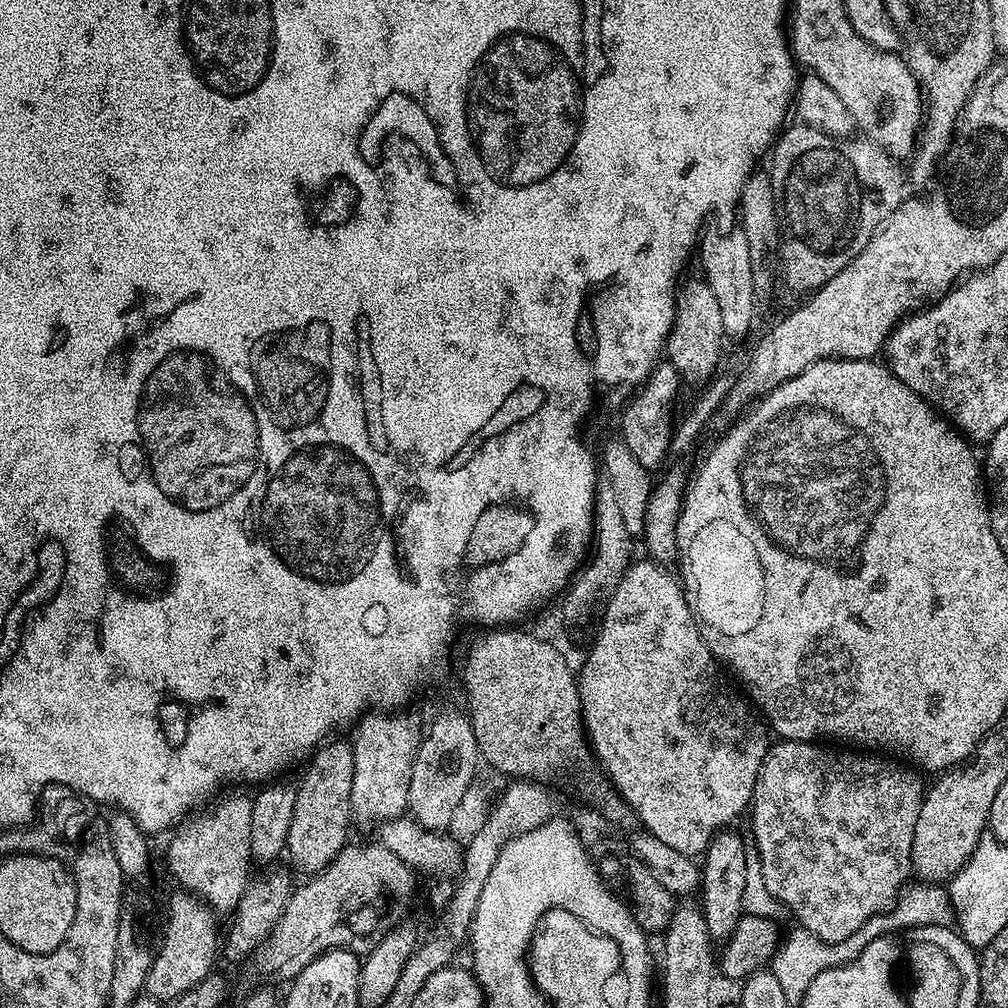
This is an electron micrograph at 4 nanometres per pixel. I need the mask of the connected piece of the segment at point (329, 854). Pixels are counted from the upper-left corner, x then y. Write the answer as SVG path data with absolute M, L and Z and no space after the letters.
M329 739L311 753L307 761L308 769L304 772L300 784L296 788L296 801L294 802L294 814L290 818L290 830L286 845L286 860L293 864L300 872L315 874L324 871L328 863L332 861L349 843L348 820L353 819L352 803L350 802L350 790L354 782L354 754L352 744L349 741Z

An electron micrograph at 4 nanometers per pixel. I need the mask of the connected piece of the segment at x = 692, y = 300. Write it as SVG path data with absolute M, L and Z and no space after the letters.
M690 280L679 287L676 295L675 316L665 344L665 357L681 379L688 385L706 381L716 370L726 335L722 326L719 305L706 281Z

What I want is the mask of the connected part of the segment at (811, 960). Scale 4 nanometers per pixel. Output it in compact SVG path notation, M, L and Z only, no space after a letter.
M920 882L911 885L909 889L901 889L892 908L870 918L861 928L854 930L854 934L850 934L850 938L837 944L822 942L816 936L803 930L795 930L796 932L790 933L789 936L785 935L771 958L770 971L774 974L774 978L778 978L786 1002L790 1006L796 1006L806 994L810 982L814 982L814 978L818 978L818 974L831 968L841 968L844 964L850 963L851 960L862 954L862 950L866 950L866 946L870 946L870 942L884 940L887 937L886 934L890 932L898 931L896 933L899 933L913 928L930 928L932 926L949 928L954 923L955 912L947 889L940 884L930 885Z

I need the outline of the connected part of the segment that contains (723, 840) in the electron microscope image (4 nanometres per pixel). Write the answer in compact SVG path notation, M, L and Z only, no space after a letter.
M722 830L708 843L708 848L702 854L702 903L706 930L712 942L726 942L745 911L744 897L748 891L749 857L744 854L744 840L733 830Z

